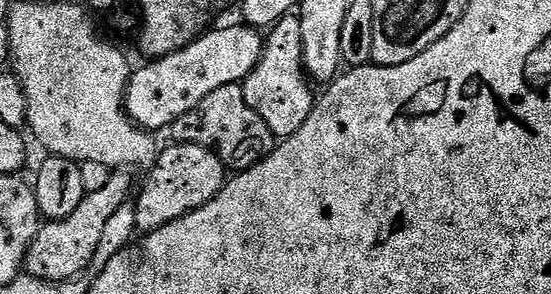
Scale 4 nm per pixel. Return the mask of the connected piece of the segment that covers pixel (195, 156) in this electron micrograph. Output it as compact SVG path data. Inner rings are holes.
M175 143L170 146L154 156L155 164L152 165L143 188L140 191L138 188L137 191L139 201L136 200L133 205L135 226L143 233L161 229L169 225L169 221L177 221L193 213L193 209L201 209L201 205L217 197L217 193L229 178L228 168L209 149L201 149L201 145L188 143Z

